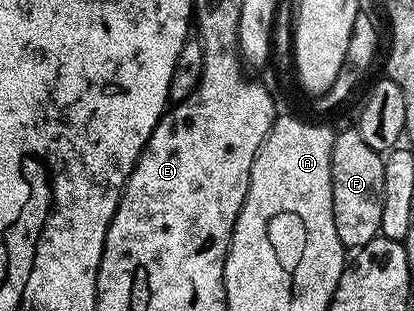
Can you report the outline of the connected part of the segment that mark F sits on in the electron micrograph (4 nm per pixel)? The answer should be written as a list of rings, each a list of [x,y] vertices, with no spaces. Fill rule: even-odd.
[[[359,128],[344,129],[332,138],[332,202],[334,203],[334,227],[338,227],[338,239],[345,250],[358,251],[370,239],[381,236],[383,209],[384,157],[366,139]]]

